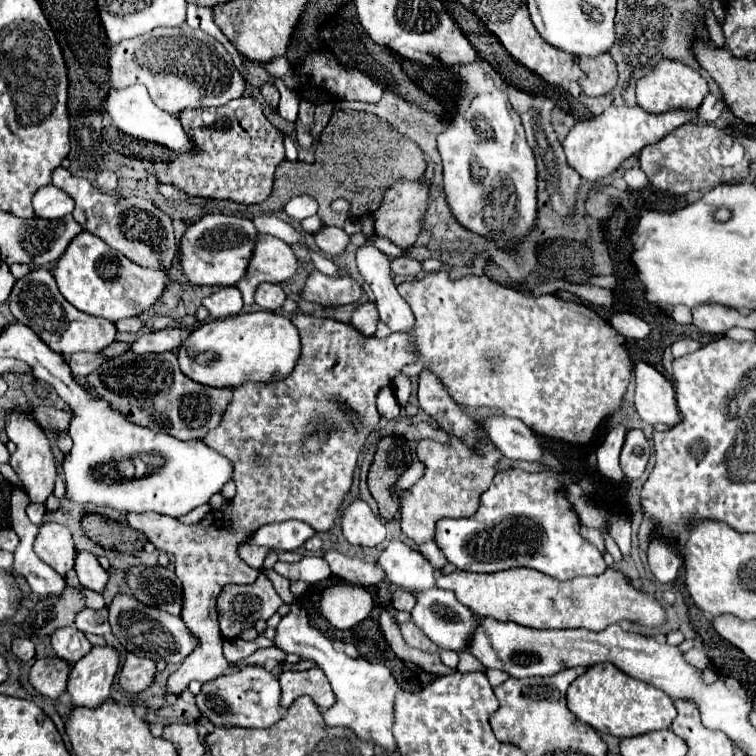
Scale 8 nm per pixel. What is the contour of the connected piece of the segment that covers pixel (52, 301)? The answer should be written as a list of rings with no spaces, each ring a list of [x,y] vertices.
[[[36,268],[24,278],[16,280],[12,294],[8,298],[12,316],[32,328],[38,338],[52,348],[54,352],[60,352],[64,356],[70,356],[74,352],[100,352],[104,346],[112,344],[116,340],[116,326],[114,322],[106,318],[86,316],[84,312],[78,312],[76,308],[70,308],[66,300],[62,300],[62,294],[58,292],[58,286],[54,282],[52,272],[46,268]]]

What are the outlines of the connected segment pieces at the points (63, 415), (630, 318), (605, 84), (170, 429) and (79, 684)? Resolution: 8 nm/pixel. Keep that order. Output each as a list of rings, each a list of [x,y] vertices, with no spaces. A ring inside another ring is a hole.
[[[36,406],[32,410],[32,416],[40,422],[42,428],[50,430],[52,434],[68,434],[70,430],[70,420],[72,420],[72,412],[62,412],[56,408],[46,408],[46,406]]]
[[[616,314],[612,316],[610,324],[626,340],[644,340],[650,334],[650,326],[634,314]]]
[[[608,52],[580,58],[580,68],[586,74],[586,80],[590,80],[590,82],[580,82],[580,88],[584,94],[600,96],[600,94],[610,92],[616,86],[618,70]]]
[[[126,352],[100,366],[86,376],[86,388],[100,400],[106,400],[112,410],[128,416],[130,422],[166,432],[178,440],[202,440],[212,428],[216,428],[226,412],[226,404],[232,400],[232,388],[202,386],[182,374],[174,352],[164,354],[134,354]]]
[[[94,646],[78,660],[68,678],[68,692],[74,706],[100,706],[108,696],[116,672],[120,670],[120,652],[112,646]]]

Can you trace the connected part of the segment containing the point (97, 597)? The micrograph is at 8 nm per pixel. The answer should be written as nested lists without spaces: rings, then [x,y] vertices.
[[[84,590],[84,594],[86,594],[86,606],[88,606],[88,608],[100,610],[100,608],[104,608],[104,606],[106,606],[106,602],[104,602],[104,596],[102,596],[102,594],[92,592],[92,590]]]

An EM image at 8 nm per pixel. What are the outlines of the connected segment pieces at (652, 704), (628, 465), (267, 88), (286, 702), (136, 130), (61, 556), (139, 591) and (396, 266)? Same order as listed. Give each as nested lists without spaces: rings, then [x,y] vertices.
[[[596,664],[588,668],[580,680],[568,688],[568,710],[582,722],[602,734],[616,738],[632,738],[654,730],[670,728],[676,718],[674,702],[656,686],[634,680],[610,664]]]
[[[630,430],[626,434],[620,452],[620,468],[628,480],[636,480],[644,474],[650,460],[650,450],[650,442],[646,440],[642,430]]]
[[[262,84],[260,86],[260,94],[264,96],[266,104],[272,108],[272,110],[278,110],[278,100],[280,100],[280,94],[276,90],[274,84]]]
[[[312,668],[304,672],[294,672],[294,670],[282,672],[280,686],[282,686],[282,708],[290,708],[290,704],[304,694],[312,696],[320,710],[326,710],[336,702],[330,682],[326,680],[320,668]]]
[[[134,84],[134,86],[128,86],[128,88],[110,88],[108,94],[104,96],[104,112],[108,114],[108,118],[112,120],[112,124],[118,130],[122,130],[124,134],[130,134],[132,138],[150,140],[150,142],[162,144],[162,146],[166,146],[174,152],[186,152],[186,154],[194,152],[194,142],[186,136],[178,118],[162,112],[150,100],[150,96],[148,96],[148,92],[142,84]]]
[[[42,524],[34,542],[34,552],[62,576],[73,569],[76,550],[70,530],[62,524]]]
[[[134,566],[128,570],[134,596],[154,608],[178,616],[182,610],[182,586],[172,570],[162,566]]]
[[[394,258],[392,272],[400,274],[400,276],[418,276],[418,274],[422,274],[422,262],[418,262],[414,258]]]

